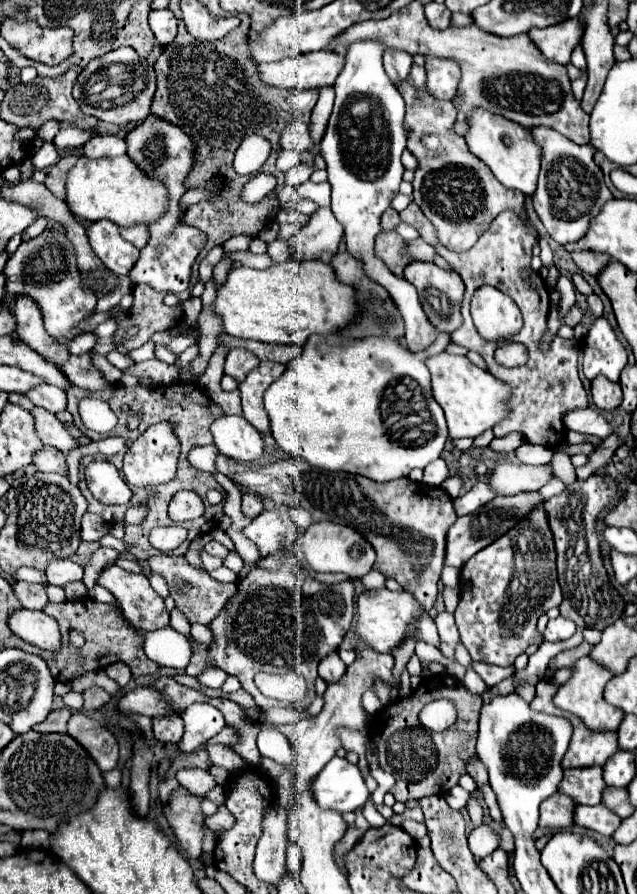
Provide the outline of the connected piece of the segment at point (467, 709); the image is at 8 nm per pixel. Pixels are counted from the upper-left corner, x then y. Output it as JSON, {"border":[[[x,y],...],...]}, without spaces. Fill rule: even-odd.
{"border":[[[436,674],[426,678],[426,684],[418,686],[408,698],[398,698],[384,706],[378,716],[372,718],[372,742],[378,750],[378,760],[384,770],[384,754],[386,754],[386,772],[396,778],[390,794],[398,802],[418,800],[424,796],[444,796],[452,786],[458,784],[458,778],[466,774],[466,760],[474,754],[476,746],[476,730],[478,730],[478,710],[482,708],[480,696],[472,696],[466,688],[454,678],[446,674]],[[434,700],[452,700],[456,704],[458,720],[454,726],[444,730],[444,746],[434,746],[434,732],[424,728],[418,720],[420,710]]]}

